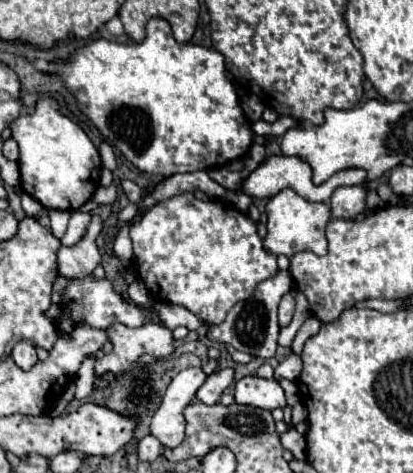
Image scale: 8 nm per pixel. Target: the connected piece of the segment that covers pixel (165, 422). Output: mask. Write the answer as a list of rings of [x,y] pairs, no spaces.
[[[201,367],[183,369],[167,387],[167,393],[153,415],[151,435],[161,441],[163,447],[177,447],[183,441],[185,419],[183,409],[193,401],[197,389],[205,383],[207,375]]]

